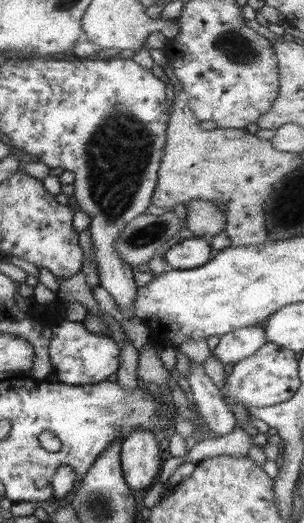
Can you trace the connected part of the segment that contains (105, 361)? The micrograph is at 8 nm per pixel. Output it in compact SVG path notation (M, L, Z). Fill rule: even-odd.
M62 318L54 321L51 329L49 358L52 373L58 376L58 382L70 386L98 384L119 369L121 350L110 335L94 334L83 323Z

